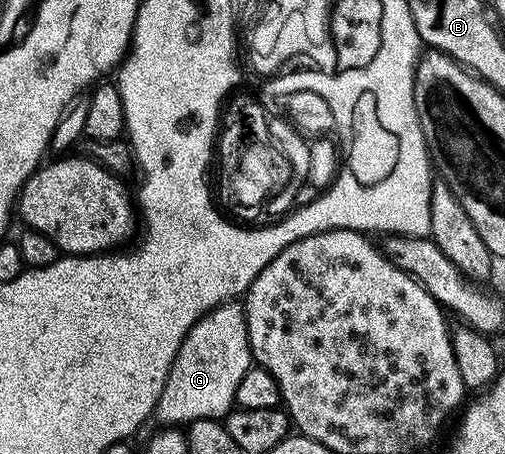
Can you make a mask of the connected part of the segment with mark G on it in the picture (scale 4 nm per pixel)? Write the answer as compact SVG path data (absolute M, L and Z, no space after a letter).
M229 300L223 305L217 306L216 309L211 309L185 335L185 339L173 359L171 369L167 373L165 387L161 387L161 395L155 404L154 420L159 420L159 425L163 427L186 427L191 422L201 419L218 421L226 418L235 405L237 383L241 383L245 371L249 371L252 364L247 317L243 313L242 304Z

